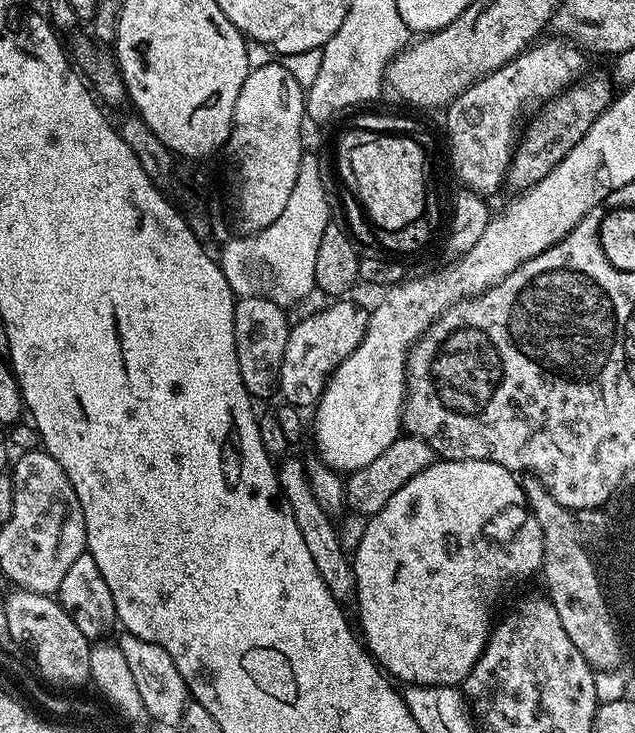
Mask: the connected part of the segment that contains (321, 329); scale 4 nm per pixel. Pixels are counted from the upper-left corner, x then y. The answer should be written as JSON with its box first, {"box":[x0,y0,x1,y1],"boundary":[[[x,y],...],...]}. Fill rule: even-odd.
{"box":[279,298,369,410],"boundary":[[[340,298],[332,302],[329,308],[308,316],[291,325],[288,330],[286,354],[282,354],[280,367],[279,395],[283,403],[293,404],[301,410],[311,409],[324,392],[332,371],[344,361],[347,356],[358,350],[358,342],[368,329],[369,309],[355,304],[351,298]]]}

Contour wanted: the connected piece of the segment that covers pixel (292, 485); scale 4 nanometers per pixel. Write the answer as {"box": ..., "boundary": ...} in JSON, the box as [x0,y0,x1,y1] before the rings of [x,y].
{"box":[278,459,356,605],"boundary":[[[281,459],[278,464],[280,491],[286,501],[286,507],[294,514],[298,522],[298,530],[302,530],[302,538],[310,549],[310,558],[314,558],[314,566],[318,566],[318,574],[322,582],[326,582],[326,590],[334,594],[334,598],[340,605],[351,605],[356,594],[356,579],[352,574],[349,553],[347,551],[344,553],[344,548],[340,545],[340,536],[332,525],[335,524],[333,519],[325,515],[322,508],[318,506],[318,500],[314,498],[314,490],[308,481],[308,469],[305,463],[290,459]]]}

